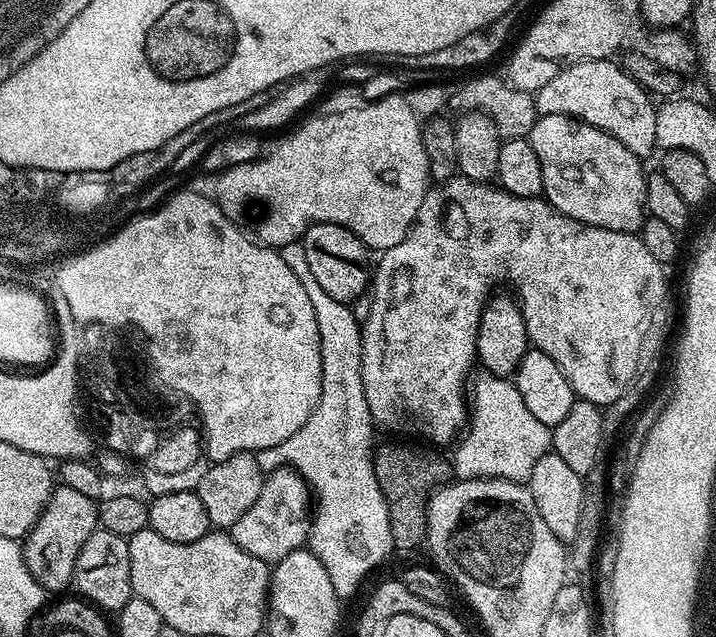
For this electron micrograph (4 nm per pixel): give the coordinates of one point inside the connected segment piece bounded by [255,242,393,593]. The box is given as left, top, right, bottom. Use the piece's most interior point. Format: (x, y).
(332, 452)

